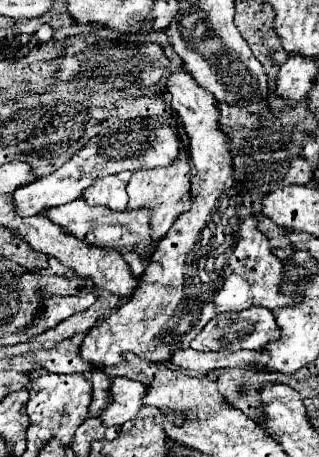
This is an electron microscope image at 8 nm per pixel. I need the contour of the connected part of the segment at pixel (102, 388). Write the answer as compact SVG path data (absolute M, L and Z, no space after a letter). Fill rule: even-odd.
M182 69L174 71L168 77L166 91L172 95L172 107L178 111L184 129L190 137L190 157L194 167L192 179L192 207L178 217L172 231L166 239L160 241L156 251L150 257L150 263L138 283L138 289L130 295L126 303L122 303L104 323L98 323L88 331L80 355L94 363L96 369L92 371L94 381L94 397L90 403L90 415L100 415L104 407L108 407L110 399L110 379L104 369L124 363L122 353L132 351L140 353L140 357L148 357L152 361L168 361L168 357L178 349L188 349L190 341L204 329L204 325L214 319L218 313L224 311L244 311L252 305L266 307L270 311L282 307L294 307L302 301L302 295L284 295L280 293L280 283L286 281L284 277L284 261L280 261L270 251L268 239L256 229L256 217L252 215L252 201L246 189L232 179L232 157L228 151L228 139L222 135L218 127L218 107L216 99L210 91L204 91L194 77Z

